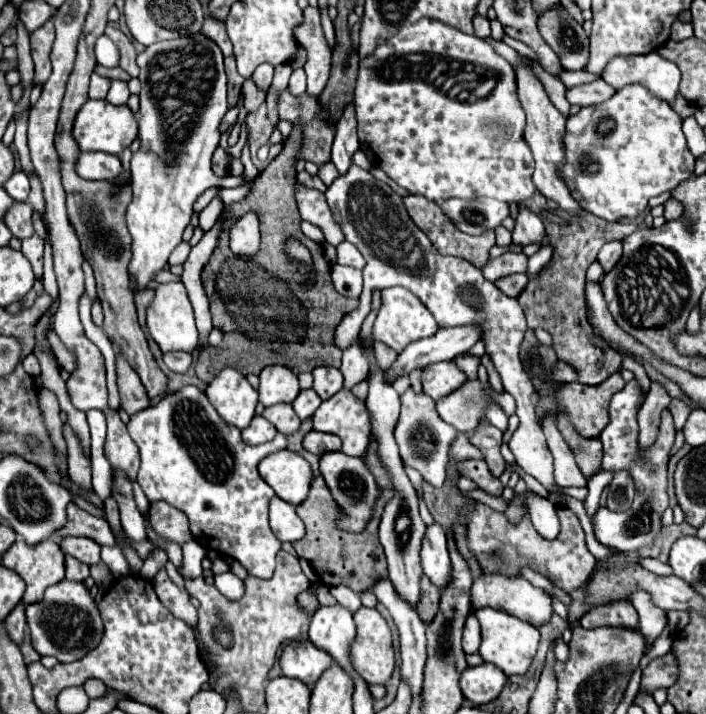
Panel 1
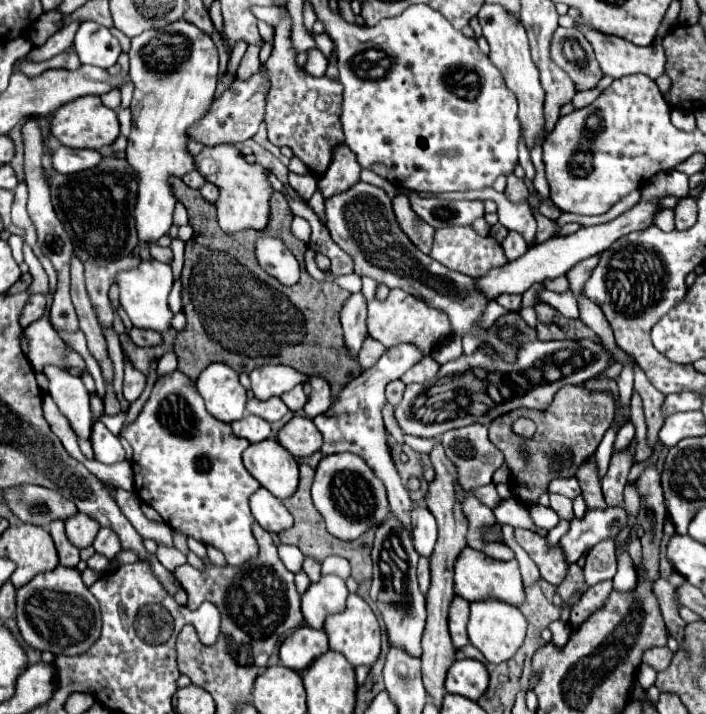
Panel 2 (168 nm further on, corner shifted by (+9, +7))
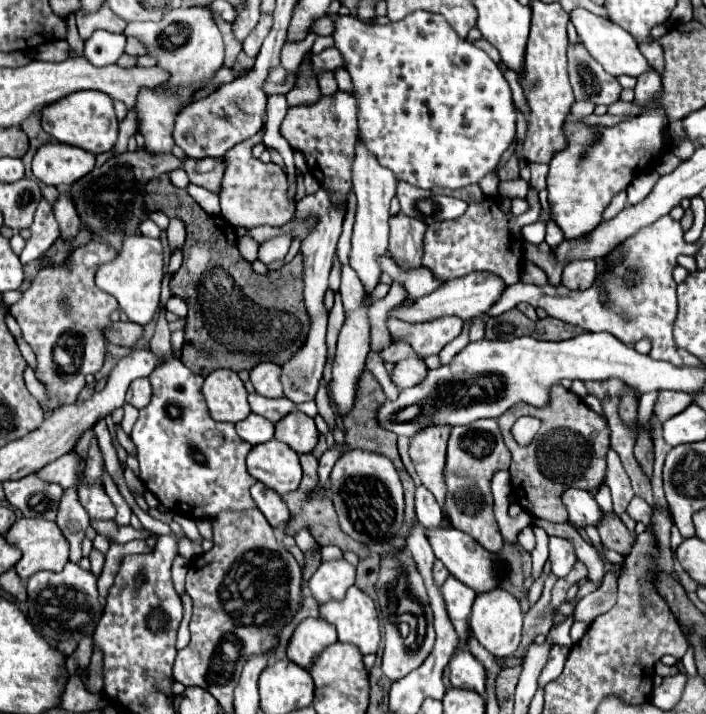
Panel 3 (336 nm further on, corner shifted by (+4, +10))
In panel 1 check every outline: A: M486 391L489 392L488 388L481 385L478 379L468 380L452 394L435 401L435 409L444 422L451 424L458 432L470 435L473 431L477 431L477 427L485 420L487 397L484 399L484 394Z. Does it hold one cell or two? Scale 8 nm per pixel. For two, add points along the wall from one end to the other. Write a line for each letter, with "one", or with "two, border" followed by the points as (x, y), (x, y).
A: one

